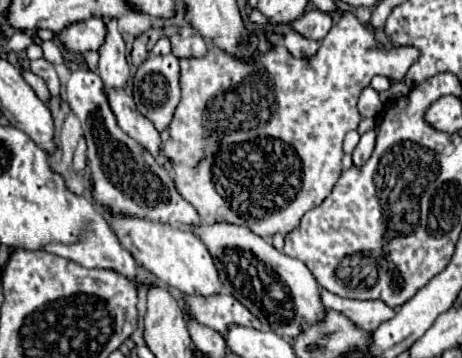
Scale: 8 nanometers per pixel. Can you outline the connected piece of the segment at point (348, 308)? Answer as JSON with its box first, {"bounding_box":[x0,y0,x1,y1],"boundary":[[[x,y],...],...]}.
{"bounding_box":[322,290,394,330],"boundary":[[[322,290],[322,302],[330,310],[340,310],[358,330],[376,330],[380,324],[394,316],[394,310],[382,300],[350,300]]]}

